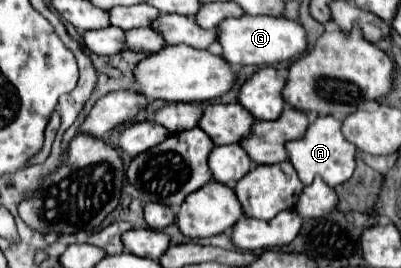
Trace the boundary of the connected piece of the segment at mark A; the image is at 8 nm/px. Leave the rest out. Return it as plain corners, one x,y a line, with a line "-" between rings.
319,116
313,124
309,124
307,134
301,140
293,140
287,144
289,162
295,166
299,180
303,184
311,184
313,178
323,178
325,184
337,186
351,178
355,170
355,152
357,148
345,140
341,134
341,120
333,116

